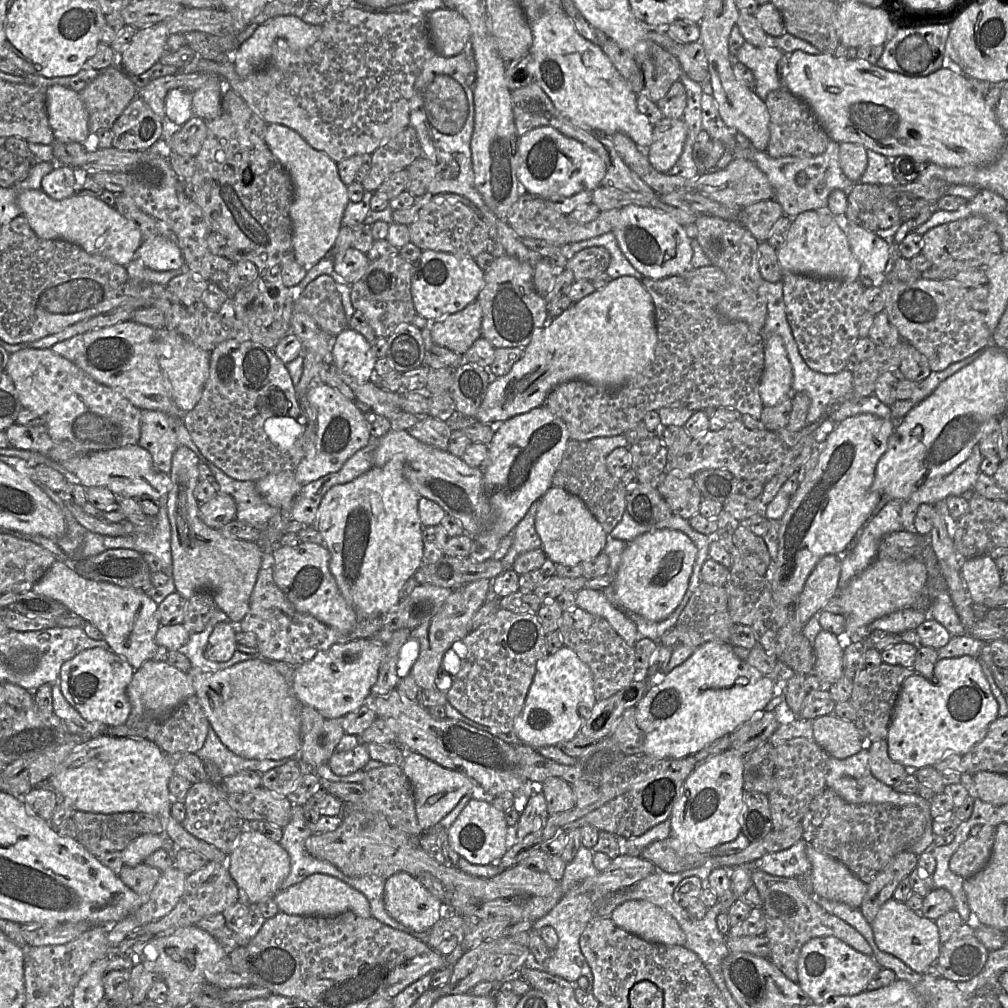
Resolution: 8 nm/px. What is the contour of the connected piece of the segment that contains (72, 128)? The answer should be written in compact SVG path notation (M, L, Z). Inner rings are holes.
M52 85L46 89L45 97L48 121L55 140L63 143L77 142L87 144L87 150L95 151L94 145L88 144L90 142L88 113L79 93L62 85Z

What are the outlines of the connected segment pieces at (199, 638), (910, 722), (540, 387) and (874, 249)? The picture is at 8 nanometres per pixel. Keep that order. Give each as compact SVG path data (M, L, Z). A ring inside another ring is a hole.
M217 610L207 623L206 628L202 632L191 634L187 643L178 649L178 651L189 658L191 666L196 672L216 672L227 669L242 661L262 658L258 652L257 654L251 655L236 650L232 658L226 662L214 662L208 660L205 656L208 639L216 624L220 622L230 622L230 619L224 612Z
M967 655L938 659L931 680L915 672L903 682L886 739L889 757L913 771L935 766L952 754L964 756L984 738L990 724L998 717L998 702L983 673L980 659Z
M621 276L619 278L612 279L605 287L594 291L579 302L574 303L560 316L549 320L548 324L533 338L530 344L525 348L522 358L512 366L512 369L509 371L509 373L496 378L495 381L490 383L475 418L483 424L498 425L516 415L529 412L536 407L544 405L548 393L556 385L572 379L583 380L607 388L619 388L642 374L652 364L655 358L657 341L658 336L654 303L651 295L648 293L642 282L633 276Z
M844 214L836 216L836 219L847 236L852 253L860 262L861 276L870 277L874 286L881 287L886 280L889 245L875 232L849 222Z

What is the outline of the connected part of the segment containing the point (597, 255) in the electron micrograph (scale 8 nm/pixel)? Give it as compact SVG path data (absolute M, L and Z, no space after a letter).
M588 247L568 259L566 269L573 272L576 281L594 280L606 272L610 263L610 254L603 247Z

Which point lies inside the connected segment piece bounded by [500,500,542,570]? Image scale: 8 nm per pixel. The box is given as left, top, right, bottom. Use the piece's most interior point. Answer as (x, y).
(525, 538)

